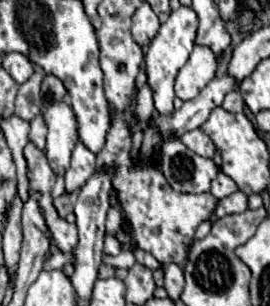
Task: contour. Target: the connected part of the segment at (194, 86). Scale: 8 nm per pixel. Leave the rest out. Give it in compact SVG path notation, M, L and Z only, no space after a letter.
M196 45L186 65L178 71L176 77L176 97L182 101L194 99L216 75L218 61L208 47Z

